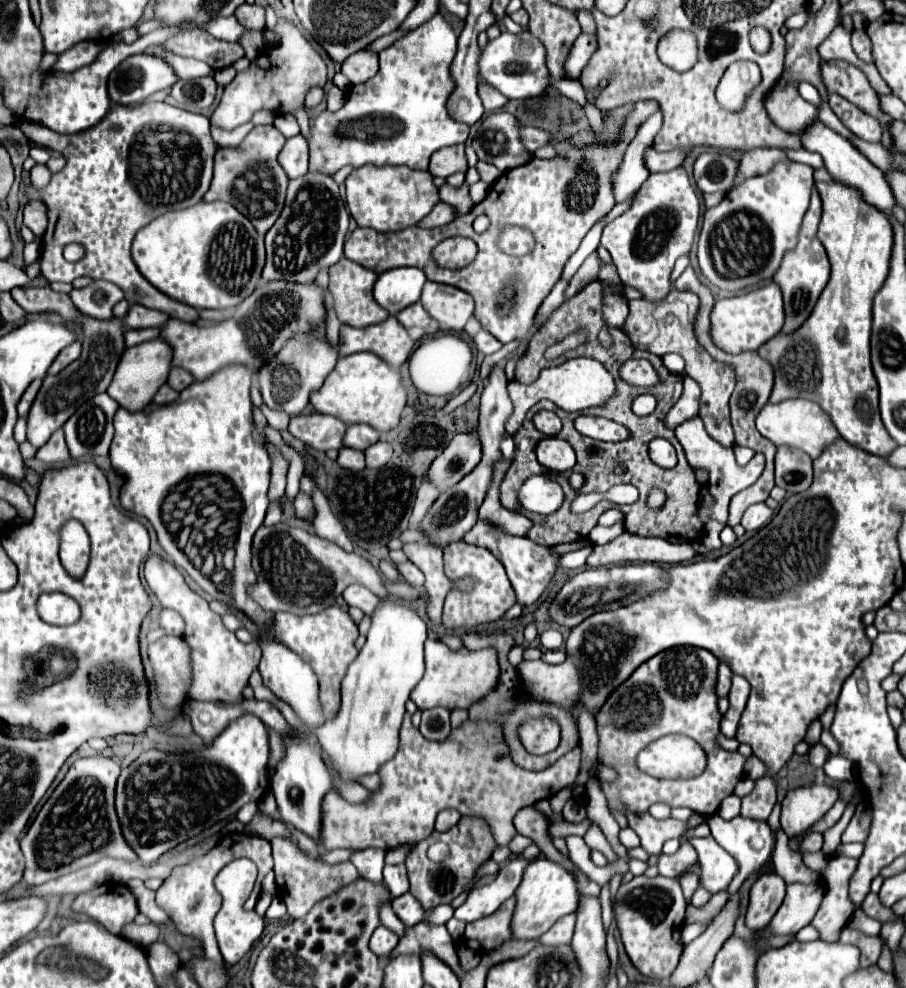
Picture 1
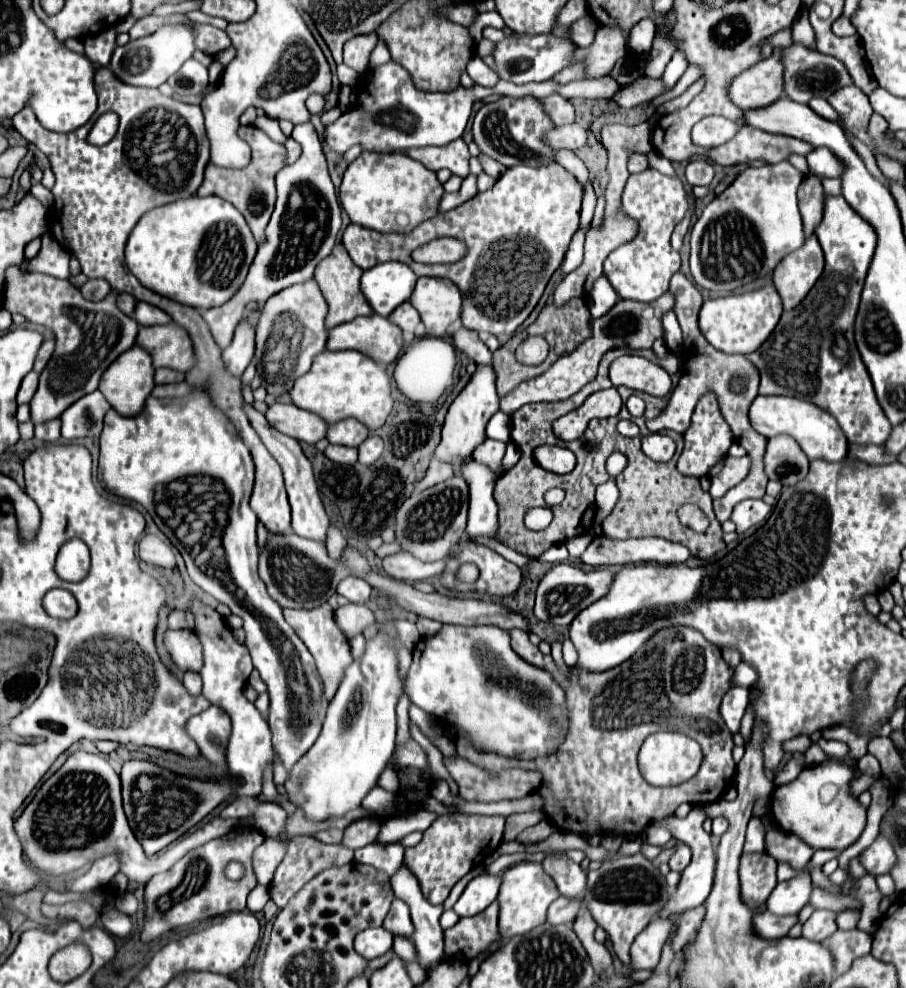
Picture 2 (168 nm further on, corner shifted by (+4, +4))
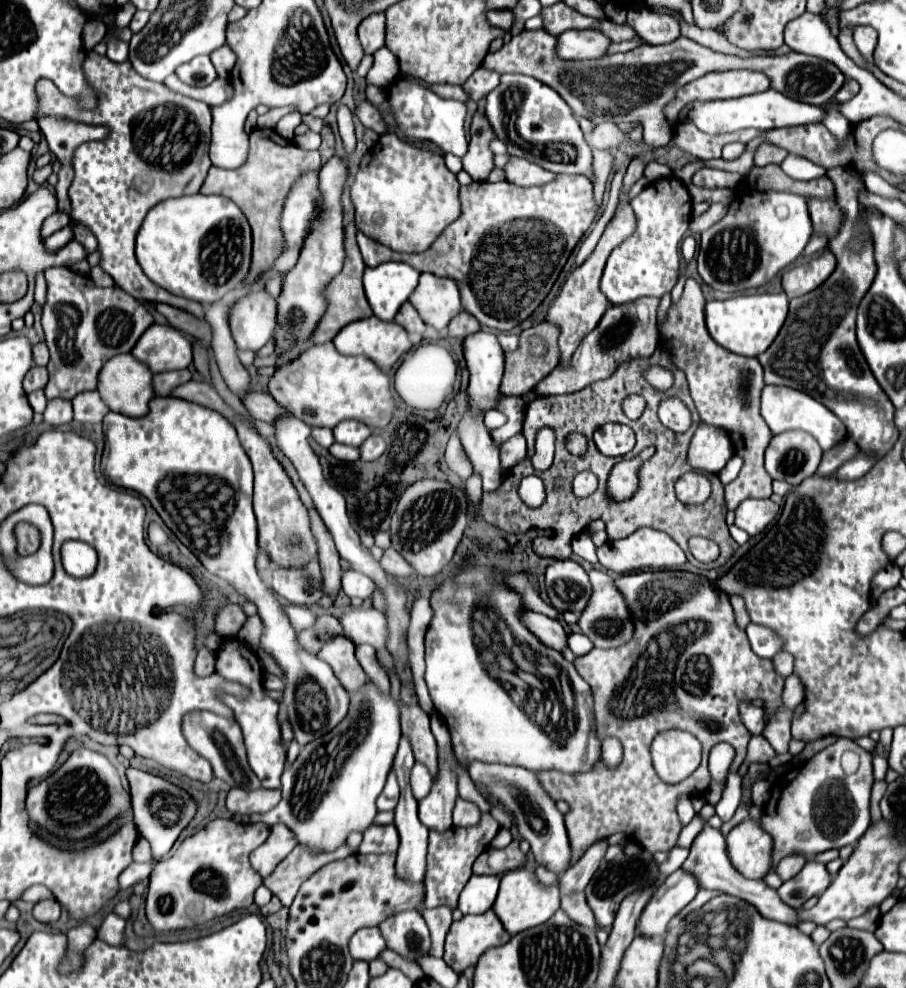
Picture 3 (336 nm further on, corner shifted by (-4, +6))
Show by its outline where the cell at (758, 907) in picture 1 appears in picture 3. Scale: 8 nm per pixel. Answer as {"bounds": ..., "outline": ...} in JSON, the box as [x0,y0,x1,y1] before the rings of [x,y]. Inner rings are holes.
{"bounds":[726,818,772,880],"outline":[[[746,818],[726,836],[726,852],[732,866],[746,878],[760,880],[772,868],[772,838],[758,822]]]}

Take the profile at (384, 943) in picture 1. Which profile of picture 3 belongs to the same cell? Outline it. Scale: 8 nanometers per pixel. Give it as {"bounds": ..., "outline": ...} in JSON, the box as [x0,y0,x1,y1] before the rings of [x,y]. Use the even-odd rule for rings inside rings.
{"bounds":[348,928,386,962],"outline":[[[360,928],[350,938],[348,948],[350,948],[350,954],[354,960],[370,962],[370,960],[378,958],[378,954],[386,948],[386,942],[380,936],[378,928]]]}

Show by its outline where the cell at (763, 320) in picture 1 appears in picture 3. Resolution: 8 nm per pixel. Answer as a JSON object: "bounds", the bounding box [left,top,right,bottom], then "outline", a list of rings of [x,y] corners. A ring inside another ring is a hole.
{"bounds":[706,292,788,356],"outline":[[[784,292],[780,294],[754,294],[754,296],[736,296],[728,300],[712,300],[706,304],[706,328],[716,344],[722,348],[736,352],[740,356],[758,356],[768,350],[768,346],[778,336],[786,314],[788,314],[788,298]]]}

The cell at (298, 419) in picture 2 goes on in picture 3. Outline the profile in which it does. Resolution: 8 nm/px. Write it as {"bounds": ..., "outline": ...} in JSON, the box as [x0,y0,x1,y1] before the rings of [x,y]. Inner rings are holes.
{"bounds":[240,390,286,422],"outline":[[[248,390],[240,400],[244,408],[250,412],[250,416],[256,420],[274,422],[282,412],[286,412],[282,406],[276,406],[276,400],[270,394],[264,394],[264,392]]]}

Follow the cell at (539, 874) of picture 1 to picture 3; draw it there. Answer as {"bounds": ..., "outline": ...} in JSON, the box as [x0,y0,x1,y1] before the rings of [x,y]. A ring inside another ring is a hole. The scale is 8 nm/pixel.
{"bounds":[492,868,560,936],"outline":[[[518,868],[518,870],[510,870],[502,876],[502,882],[500,882],[500,892],[498,892],[498,898],[492,906],[494,914],[498,916],[498,920],[502,922],[504,930],[514,936],[522,930],[528,930],[528,928],[534,928],[538,924],[544,924],[546,920],[552,918],[552,914],[560,908],[560,892],[558,892],[558,886],[544,886],[536,874],[532,870],[526,870],[526,868]]]}

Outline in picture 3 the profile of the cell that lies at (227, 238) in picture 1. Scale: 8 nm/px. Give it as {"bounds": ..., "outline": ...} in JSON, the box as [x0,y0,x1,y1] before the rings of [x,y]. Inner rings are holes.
{"bounds":[136,196,252,304],"outline":[[[224,196],[166,198],[142,220],[136,234],[136,258],[154,284],[176,296],[212,304],[248,276],[252,258],[250,224],[242,210]]]}

